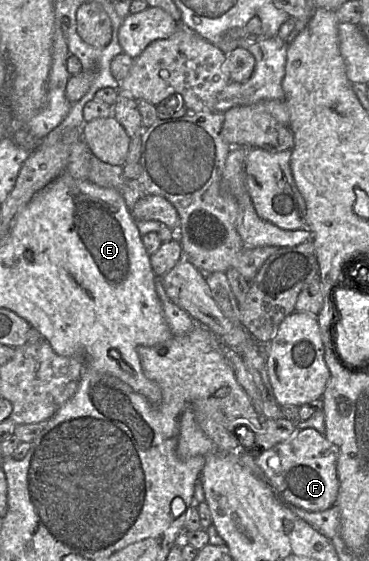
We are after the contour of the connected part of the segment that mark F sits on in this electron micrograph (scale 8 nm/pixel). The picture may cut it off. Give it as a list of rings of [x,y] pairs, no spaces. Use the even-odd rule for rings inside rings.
[[[313,428],[296,429],[286,441],[255,455],[261,475],[285,502],[310,512],[324,511],[337,499],[339,447]]]

